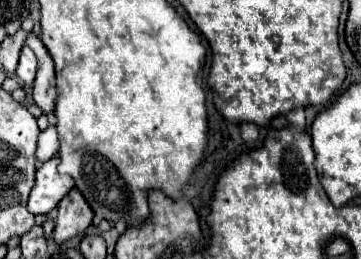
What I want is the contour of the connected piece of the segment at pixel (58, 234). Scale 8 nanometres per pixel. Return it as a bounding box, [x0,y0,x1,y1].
[54,189,92,243]

